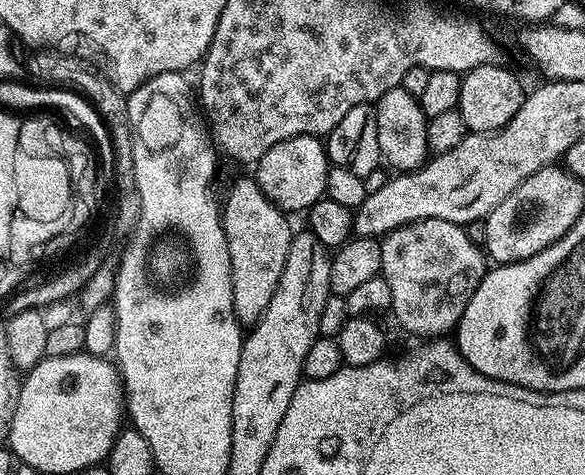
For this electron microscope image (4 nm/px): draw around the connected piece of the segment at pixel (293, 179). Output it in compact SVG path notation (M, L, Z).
M293 137L276 143L256 163L256 180L271 202L287 214L305 211L326 192L328 171L332 168L325 144L316 137Z

